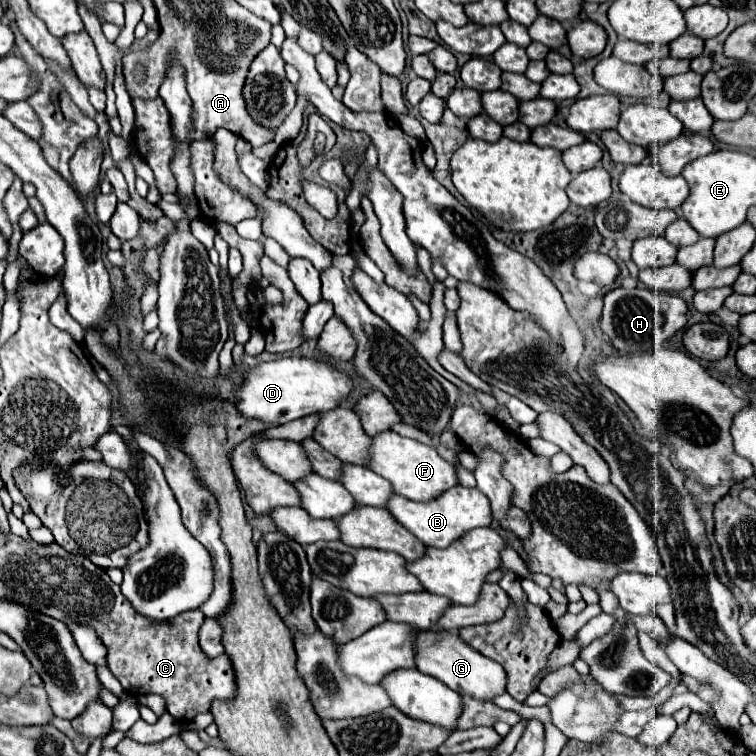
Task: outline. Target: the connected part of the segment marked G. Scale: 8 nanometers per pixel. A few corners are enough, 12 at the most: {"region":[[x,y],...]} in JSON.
{"region":[[456,633],[416,635],[416,665],[460,695],[492,701],[506,671]]}

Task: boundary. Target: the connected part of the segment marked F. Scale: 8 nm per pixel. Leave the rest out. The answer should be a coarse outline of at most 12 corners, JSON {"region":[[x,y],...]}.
{"region":[[374,437],[370,469],[398,495],[432,501],[458,485],[434,447]]}

